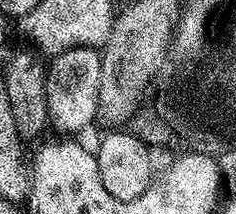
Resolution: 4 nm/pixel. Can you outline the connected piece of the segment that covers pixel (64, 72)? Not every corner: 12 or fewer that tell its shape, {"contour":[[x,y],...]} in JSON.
{"contour":[[69,48],[45,75],[62,134],[97,119],[101,53]]}

